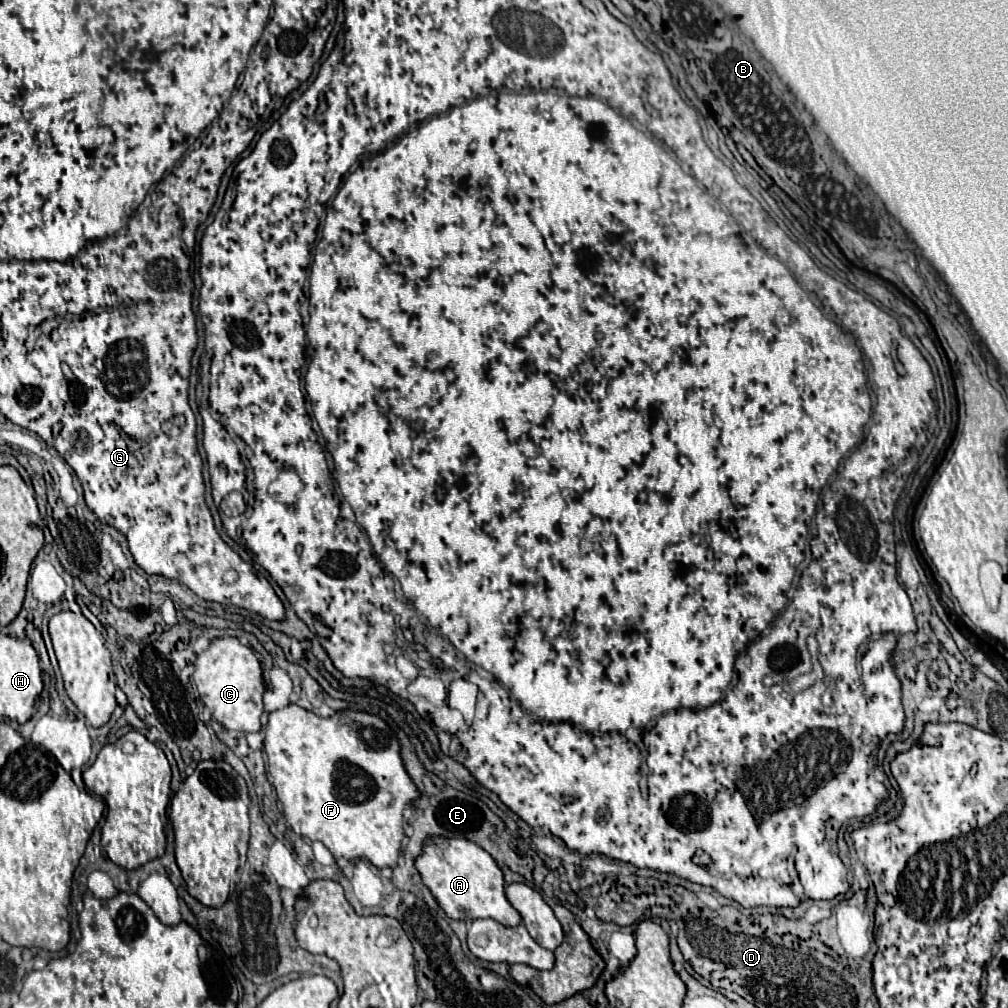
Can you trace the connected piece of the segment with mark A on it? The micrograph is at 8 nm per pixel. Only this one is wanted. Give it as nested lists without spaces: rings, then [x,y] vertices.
[[[451,838],[447,842],[449,846],[443,852],[437,852],[431,844],[425,846],[415,862],[425,886],[433,892],[443,912],[453,920],[493,918],[503,926],[521,924],[521,914],[505,898],[505,878],[491,854],[465,838]]]

